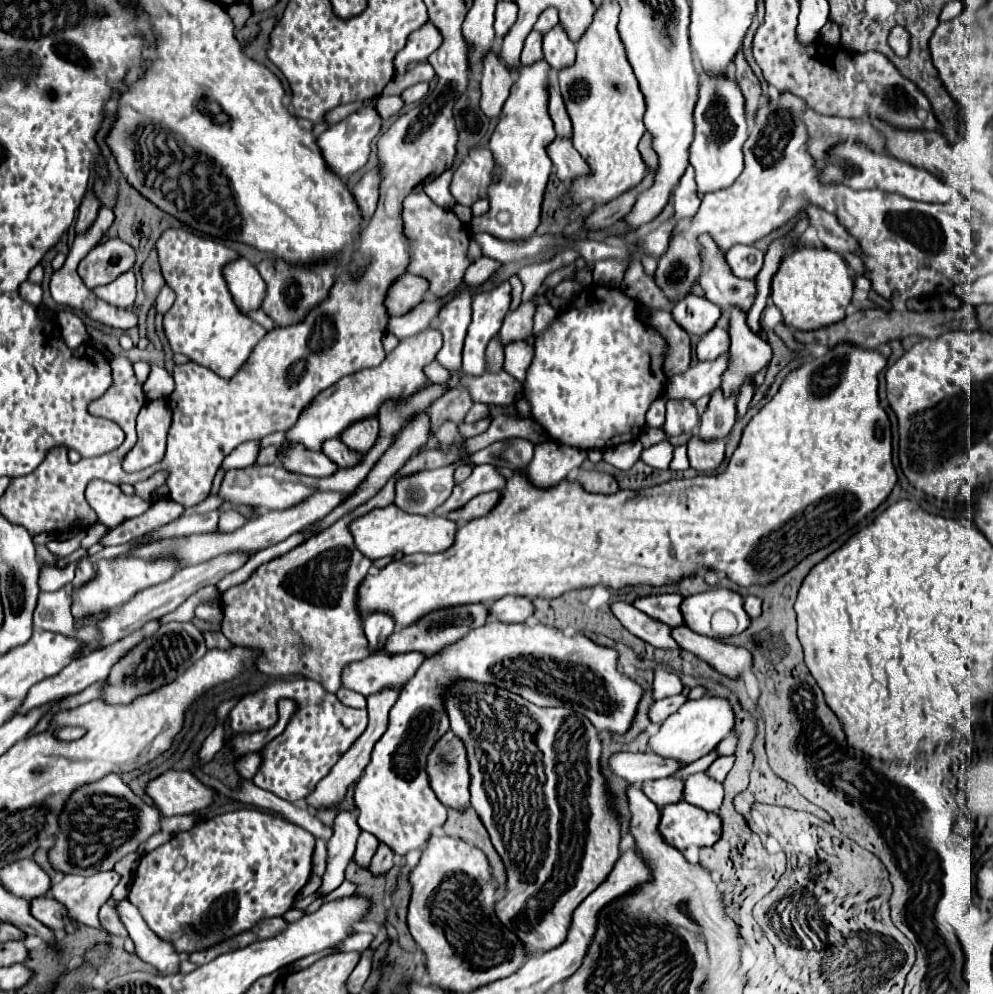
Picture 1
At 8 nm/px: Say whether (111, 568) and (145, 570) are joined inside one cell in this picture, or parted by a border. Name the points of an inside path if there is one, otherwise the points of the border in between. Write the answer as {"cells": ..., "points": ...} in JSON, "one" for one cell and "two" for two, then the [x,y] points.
{"cells":"one","points":[[128,566]]}

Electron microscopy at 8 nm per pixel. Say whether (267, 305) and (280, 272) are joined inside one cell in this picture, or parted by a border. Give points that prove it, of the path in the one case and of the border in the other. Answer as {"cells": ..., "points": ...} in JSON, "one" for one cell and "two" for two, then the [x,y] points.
{"cells":"one","points":[[276,289]]}

